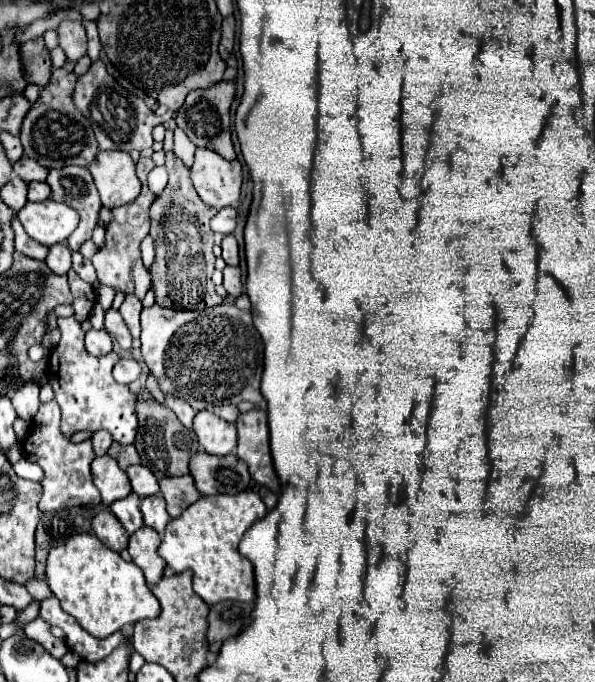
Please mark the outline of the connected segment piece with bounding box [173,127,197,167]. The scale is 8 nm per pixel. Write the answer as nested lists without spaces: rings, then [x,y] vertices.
[[[175,129],[175,145],[173,145],[173,153],[187,165],[191,167],[193,163],[193,153],[195,153],[195,145],[189,141],[189,137],[183,133],[183,129]]]

